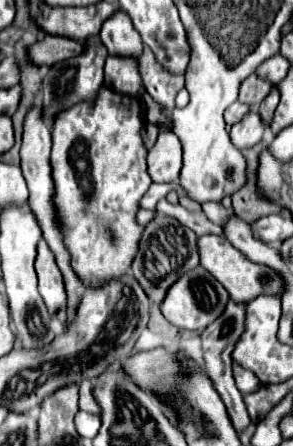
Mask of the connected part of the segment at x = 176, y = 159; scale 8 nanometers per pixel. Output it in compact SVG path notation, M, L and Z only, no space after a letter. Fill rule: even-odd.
M172 131L158 135L156 145L148 151L148 173L152 181L178 181L182 163L182 145L178 137Z

